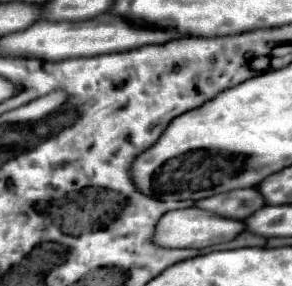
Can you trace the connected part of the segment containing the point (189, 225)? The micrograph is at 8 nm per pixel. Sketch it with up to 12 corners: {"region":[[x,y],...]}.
{"region":[[191,207],[165,213],[155,241],[203,249],[231,241],[243,221]]}

